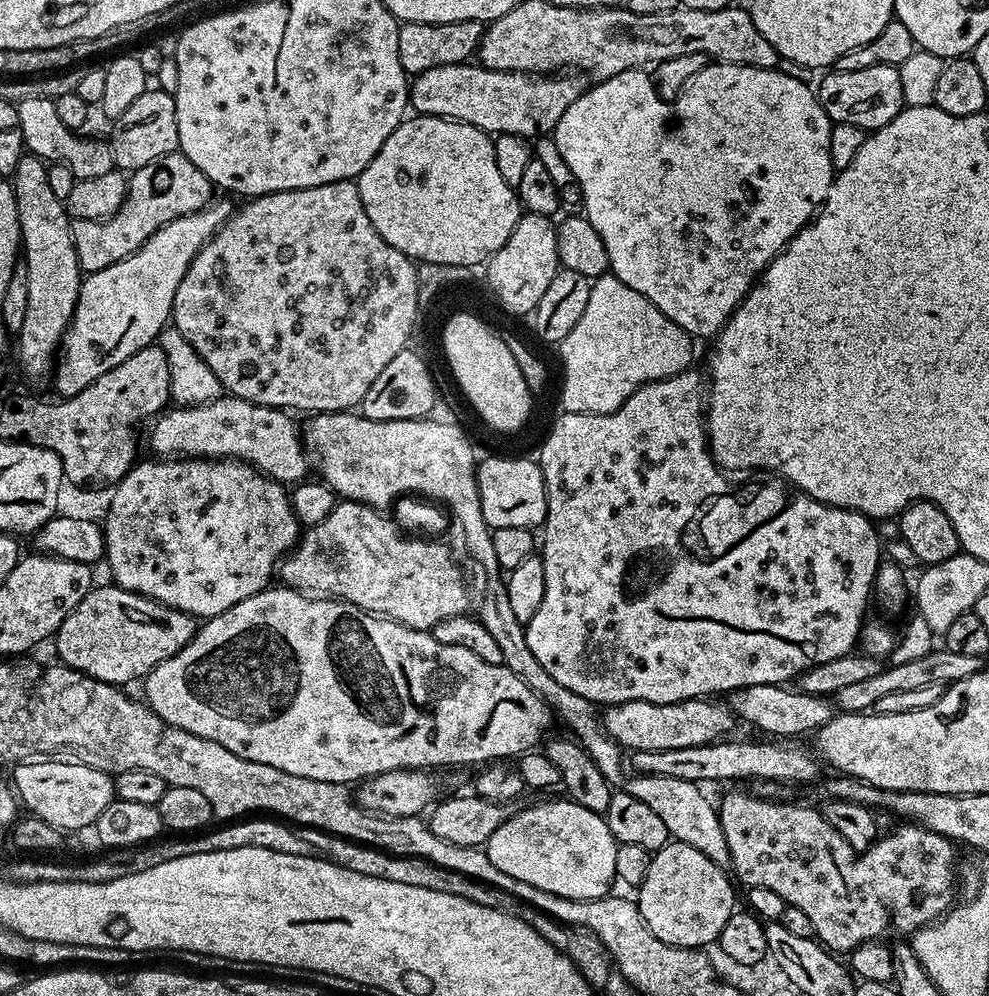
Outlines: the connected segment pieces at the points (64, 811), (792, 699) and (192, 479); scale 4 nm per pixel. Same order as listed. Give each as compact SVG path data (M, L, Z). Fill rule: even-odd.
M30 760L27 764L17 764L11 769L10 784L19 803L28 807L27 811L37 820L59 828L65 833L76 832L79 828L91 829L96 819L116 799L116 782L109 773L94 770L94 766L70 766L70 762L54 762L53 760Z
M759 684L736 688L727 693L726 703L737 721L745 720L756 728L761 728L768 738L804 738L826 726L834 715L834 704L829 697L806 694L784 684Z
M151 458L152 460L141 459L136 462L128 473L120 480L114 488L111 489L112 501L108 504L108 513L105 514L104 520L102 519L102 527L104 529L104 551L106 553L106 565L112 571L111 579L114 581L116 587L125 588L131 592L137 592L140 596L145 596L151 600L157 600L159 604L165 604L171 608L177 608L178 611L184 612L187 616L193 618L207 618L209 616L217 616L226 610L230 610L230 606L234 606L238 602L242 602L242 598L250 598L254 594L258 594L263 588L269 587L270 581L268 580L277 571L278 565L283 561L284 557L289 552L295 549L301 535L302 525L297 520L294 510L292 509L292 498L289 489L281 484L279 480L270 480L259 468L254 468L250 464L245 464L242 460L229 460L227 458Z

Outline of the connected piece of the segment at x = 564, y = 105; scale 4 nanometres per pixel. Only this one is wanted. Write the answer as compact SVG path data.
M465 62L462 64L451 64L450 66L434 66L434 70L422 70L416 76L411 77L408 90L408 102L413 113L421 116L441 116L447 120L457 120L463 124L474 126L478 130L489 134L514 134L515 136L542 137L555 133L558 122L570 106L574 106L577 98L586 91L585 77L580 74L533 74L531 72L503 72L502 70L490 70L476 62Z

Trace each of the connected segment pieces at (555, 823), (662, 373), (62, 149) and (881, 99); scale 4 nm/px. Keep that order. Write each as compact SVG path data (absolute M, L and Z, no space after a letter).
M567 798L552 800L549 804L536 804L526 809L521 816L509 815L508 820L498 826L495 844L494 859L498 870L510 872L514 878L518 878L518 882L526 882L538 890L546 890L562 898L596 900L600 896L609 895L611 888L608 887L616 880L614 858L618 845L603 815L586 810L586 806L578 806Z
M597 276L592 280L590 298L586 301L586 310L582 310L582 318L578 318L578 326L574 326L574 330L570 330L558 345L560 360L564 363L564 389L560 392L559 407L566 412L594 414L618 410L642 385L689 371L693 367L692 344L693 337L670 322L670 318L666 318L658 306L642 298L638 290L630 290L630 286L617 276Z
M39 96L17 101L18 120L21 123L25 149L31 154L48 162L59 162L70 166L77 180L102 178L116 168L111 143L107 139L95 140L92 136L77 134L68 129L56 117L54 100L51 97Z
M866 66L866 70L828 70L819 77L820 104L833 124L851 122L865 130L886 126L906 106L902 98L902 78L894 66Z

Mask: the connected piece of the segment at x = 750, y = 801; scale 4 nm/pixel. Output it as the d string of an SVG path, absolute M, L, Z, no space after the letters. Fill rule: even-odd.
M751 791L748 792L728 792L724 796L724 801L719 801L718 804L722 831L725 834L730 858L732 859L730 868L734 876L734 871L736 871L737 877L735 876L735 879L737 881L740 879L744 886L748 888L766 886L766 890L774 890L774 894L778 894L778 898L782 898L785 905L798 906L798 910L803 910L810 918L810 926L814 926L816 931L815 939L819 940L830 952L850 954L859 944L865 944L867 940L883 937L883 932L888 928L888 919L892 919L892 924L898 931L911 934L917 928L923 928L925 924L939 920L952 907L954 903L952 891L956 888L956 851L958 851L958 848L953 841L948 840L942 834L938 834L929 828L923 828L921 824L904 822L901 823L901 828L894 829L889 836L881 835L875 844L863 849L858 855L857 849L852 848L850 842L846 842L846 838L842 838L842 834L838 834L838 830L834 830L834 826L830 826L830 822L826 822L823 811L816 809L815 812L814 809L807 808L804 804L783 804L780 798L765 798L753 794Z

